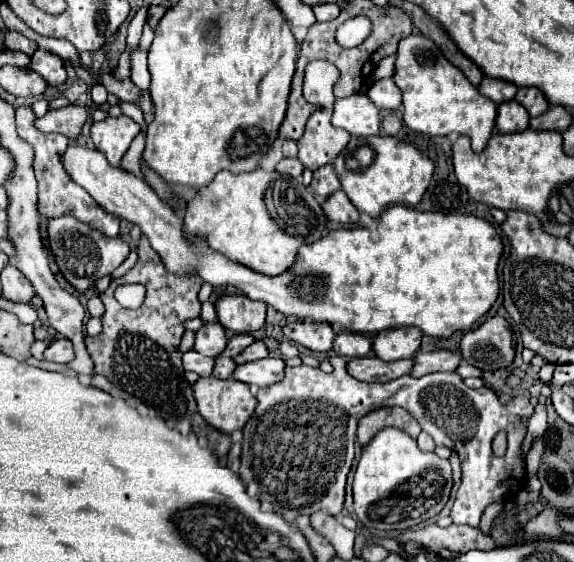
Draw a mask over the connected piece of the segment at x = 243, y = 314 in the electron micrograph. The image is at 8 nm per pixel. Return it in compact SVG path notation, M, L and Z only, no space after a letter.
M226 292L216 302L218 322L234 334L250 334L264 326L266 304L254 302L244 294Z

